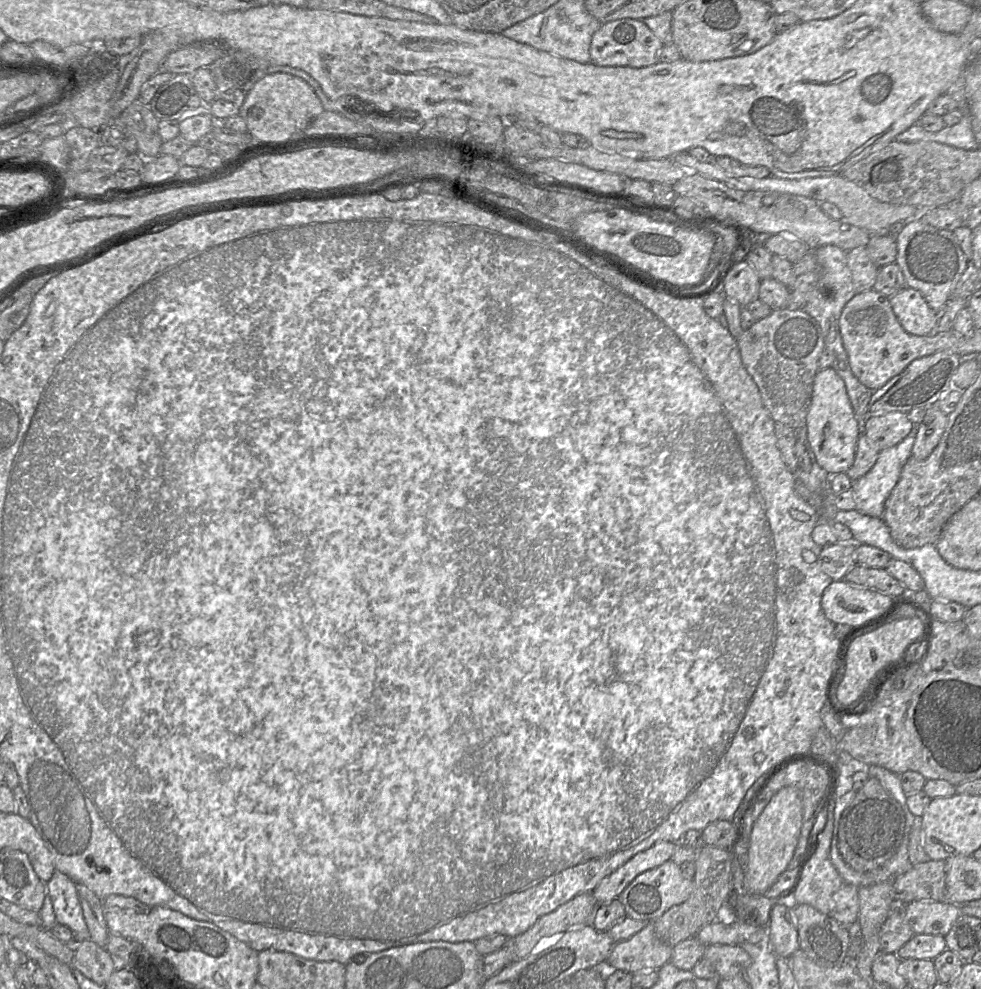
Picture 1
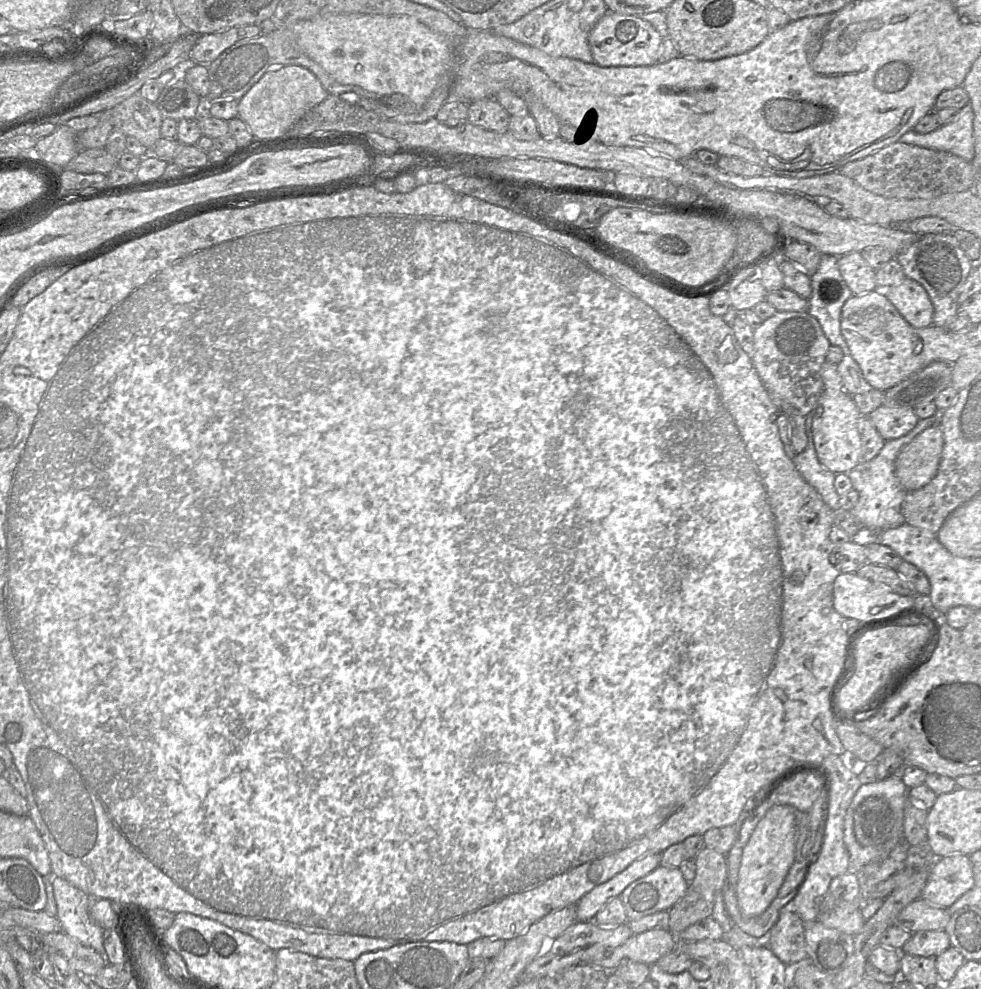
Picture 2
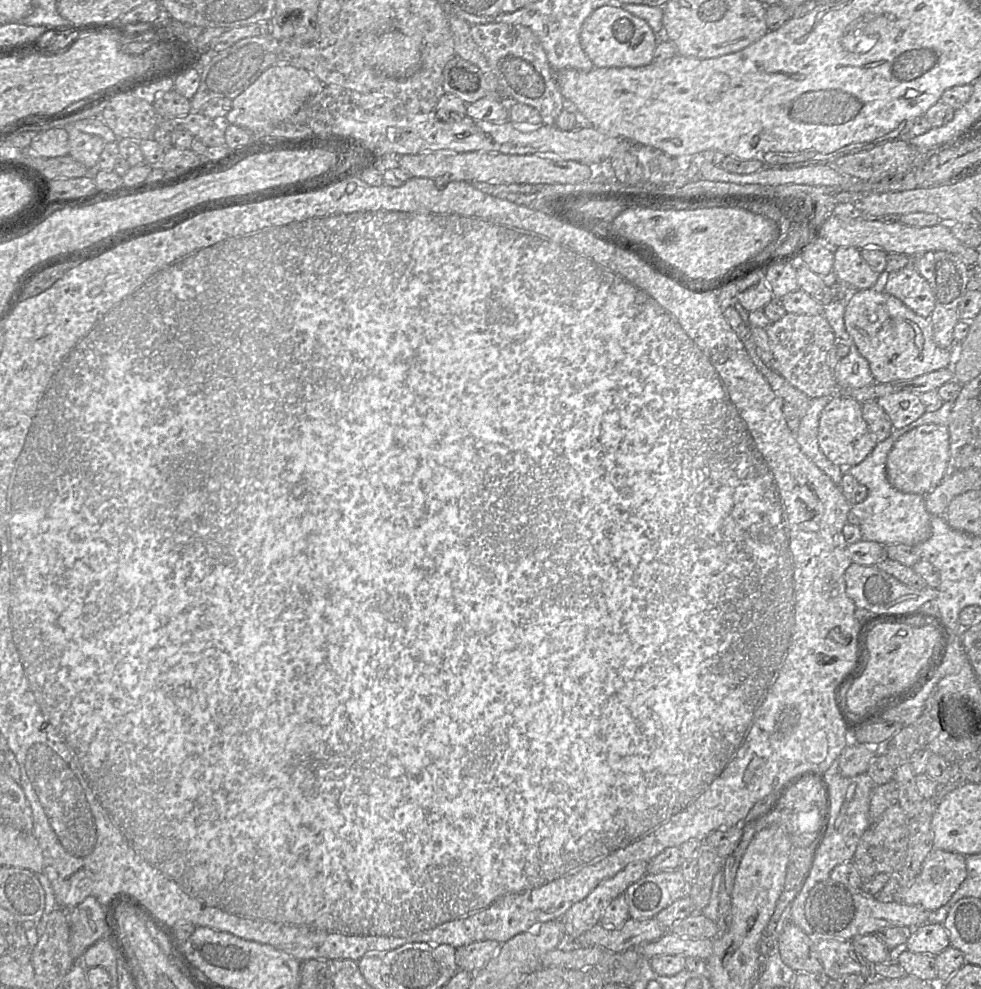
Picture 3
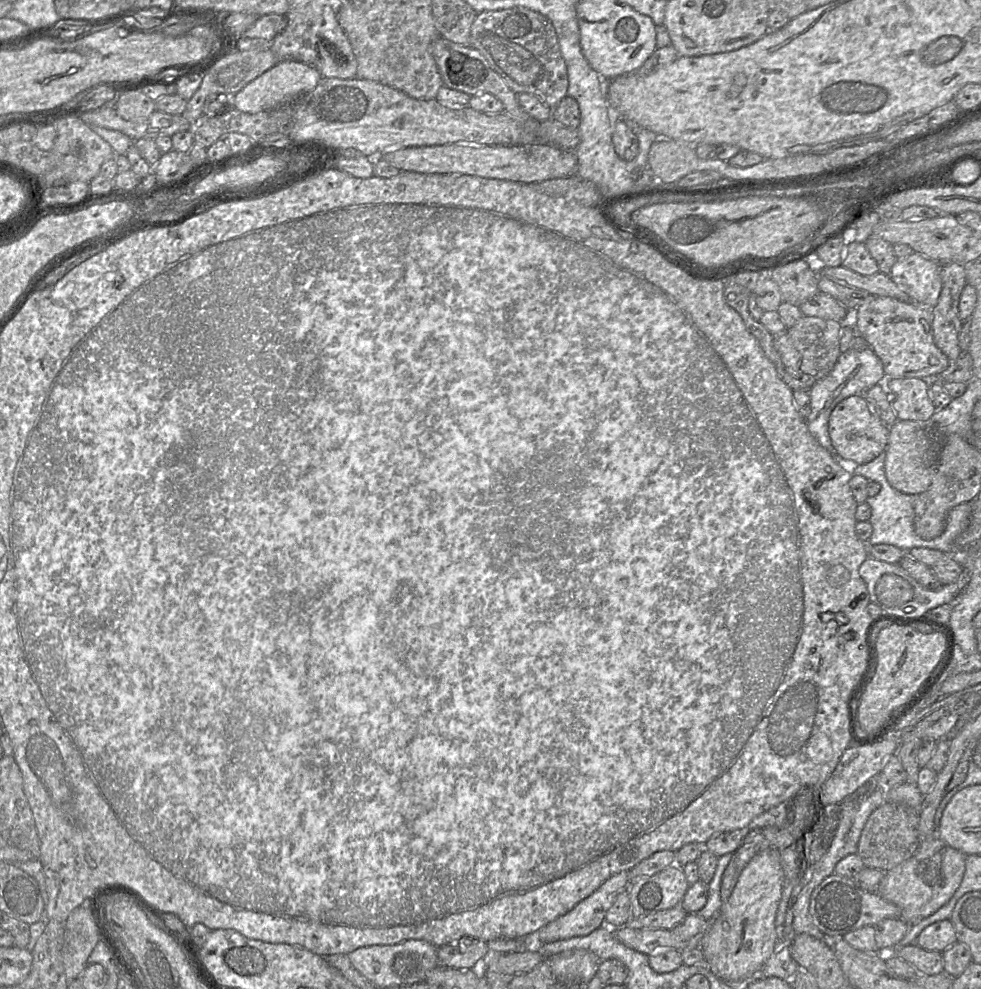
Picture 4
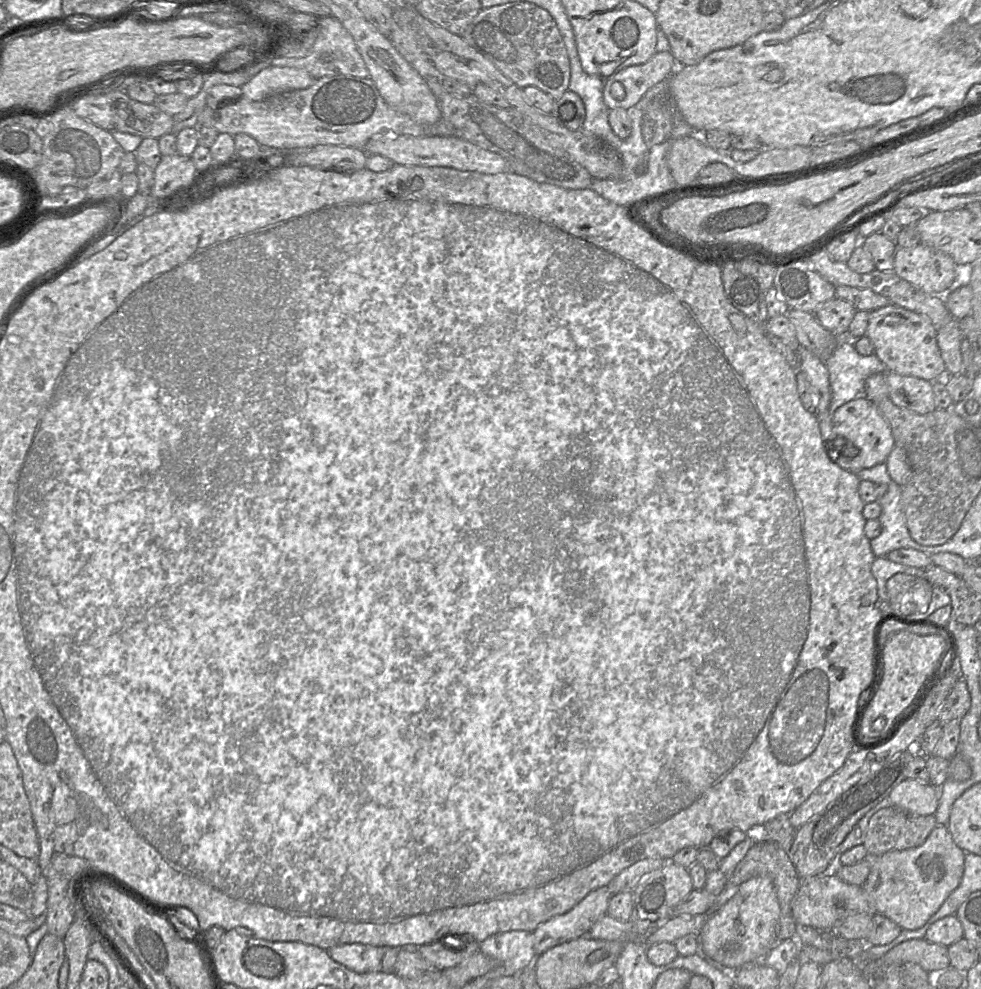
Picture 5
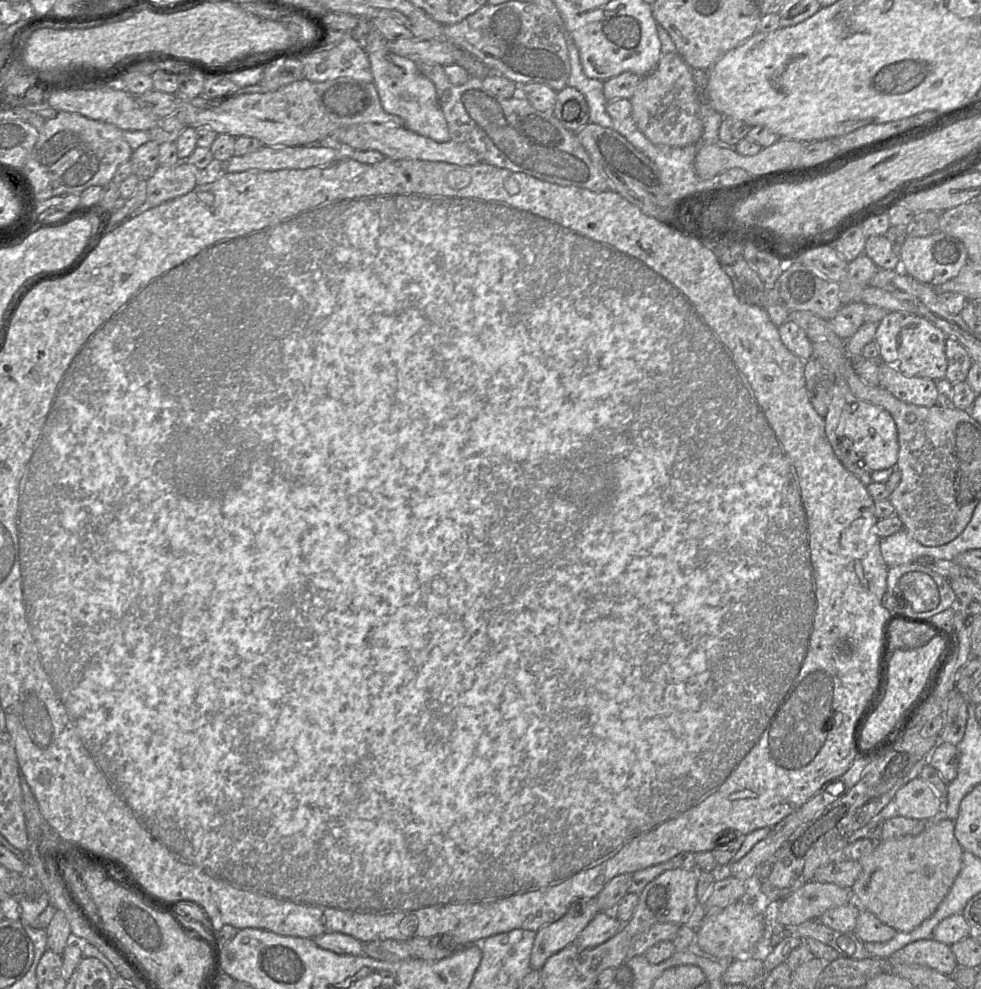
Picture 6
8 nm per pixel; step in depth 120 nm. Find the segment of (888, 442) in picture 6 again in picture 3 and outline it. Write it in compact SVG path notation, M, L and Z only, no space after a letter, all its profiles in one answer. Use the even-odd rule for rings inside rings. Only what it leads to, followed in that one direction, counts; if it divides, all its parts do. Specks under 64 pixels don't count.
M833 396L823 409L819 419L818 442L825 456L842 468L858 465L878 444L863 418L862 404L844 396Z

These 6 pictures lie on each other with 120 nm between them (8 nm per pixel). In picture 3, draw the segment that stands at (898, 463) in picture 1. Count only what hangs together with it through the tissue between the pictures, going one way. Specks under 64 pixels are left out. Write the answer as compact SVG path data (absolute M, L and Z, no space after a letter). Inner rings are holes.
M910 425L893 430L884 441L879 442L872 452L858 465L845 468L846 473L851 474L859 484L868 489L868 496L860 503L852 504L851 510L860 519L862 539L876 541L884 546L891 544L918 545L931 536L932 516L926 510L923 495L916 493L904 493L891 486L886 474L887 456L895 441L907 433Z

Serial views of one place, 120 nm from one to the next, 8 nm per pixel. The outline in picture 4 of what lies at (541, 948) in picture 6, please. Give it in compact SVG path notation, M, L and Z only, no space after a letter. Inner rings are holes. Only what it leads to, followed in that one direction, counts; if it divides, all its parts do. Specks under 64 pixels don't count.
M629 871L611 876L569 912L539 929L536 932L537 943L550 943L576 936L586 936L606 926L604 924L607 911L619 892L628 890L629 885Z

